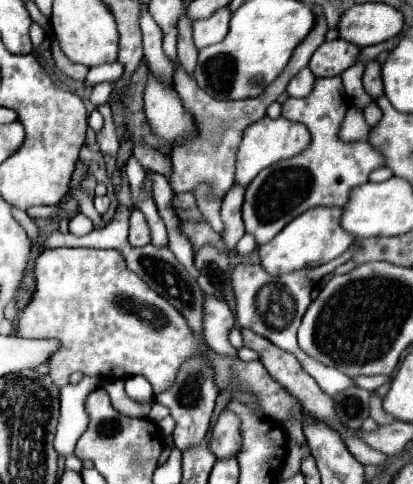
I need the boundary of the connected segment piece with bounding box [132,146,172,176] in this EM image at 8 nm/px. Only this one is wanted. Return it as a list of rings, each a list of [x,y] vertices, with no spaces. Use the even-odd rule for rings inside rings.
[[[136,146],[134,152],[132,152],[138,162],[146,168],[146,170],[152,170],[152,172],[158,172],[158,174],[170,174],[172,172],[172,164],[170,164],[170,158],[158,154],[156,150],[148,148],[148,146]]]

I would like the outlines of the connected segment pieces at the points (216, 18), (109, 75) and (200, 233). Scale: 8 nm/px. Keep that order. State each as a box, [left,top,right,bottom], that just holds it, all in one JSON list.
[[192,6,232,48],[86,61,124,86],[182,222,224,250]]

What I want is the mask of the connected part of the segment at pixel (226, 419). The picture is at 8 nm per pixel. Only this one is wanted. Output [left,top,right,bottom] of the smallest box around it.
[210,408,242,458]

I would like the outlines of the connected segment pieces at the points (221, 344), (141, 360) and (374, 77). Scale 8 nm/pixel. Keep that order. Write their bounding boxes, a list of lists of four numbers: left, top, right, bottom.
[[204,296,238,356],[14,248,200,394],[362,60,384,100]]

